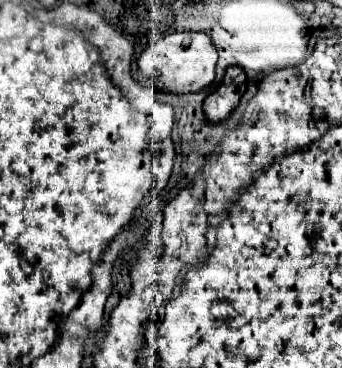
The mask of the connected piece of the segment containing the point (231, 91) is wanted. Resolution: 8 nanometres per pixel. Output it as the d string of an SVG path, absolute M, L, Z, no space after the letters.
M228 68L222 84L214 92L210 92L204 100L206 120L210 124L224 122L238 106L244 92L246 92L246 74L242 72L242 68Z

